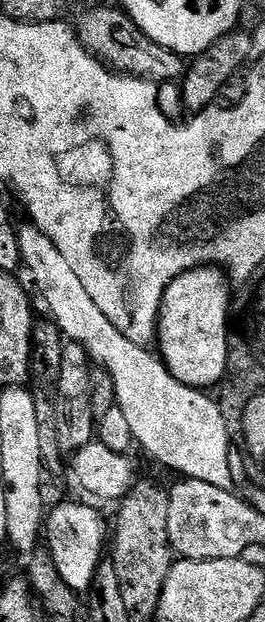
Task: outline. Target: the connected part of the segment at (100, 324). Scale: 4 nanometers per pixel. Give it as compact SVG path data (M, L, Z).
M32 225L23 226L18 230L17 240L19 241L19 249L21 250L21 261L24 270L29 270L29 275L33 278L33 283L37 286L37 291L39 294L45 298L45 303L49 306L49 311L51 314L52 322L57 324L59 330L61 330L62 336L66 340L81 343L85 347L85 352L89 355L90 360L98 368L104 369L109 372L111 381L115 385L115 397L117 398L116 406L123 413L123 417L127 417L127 422L131 424L131 433L133 434L133 442L139 448L142 447L149 455L154 455L159 462L165 467L170 467L171 470L177 472L175 474L183 476L184 478L189 478L193 480L205 481L209 485L214 485L217 489L223 489L224 491L233 491L233 478L231 477L231 467L230 467L230 454L231 454L231 438L229 437L227 431L225 430L225 424L221 416L221 411L217 405L216 400L208 395L204 390L200 388L193 388L183 385L182 382L175 381L175 377L171 377L171 373L165 368L165 364L161 362L160 358L149 347L140 347L135 345L131 341L127 341L127 337L120 329L115 325L111 325L111 321L106 315L103 314L99 309L99 305L95 305L95 301L91 301L91 296L87 293L87 289L83 289L83 284L79 281L79 277L75 277L75 269L71 269L71 265L63 257L63 253L59 253L59 249L55 249L55 245L51 241L51 237L47 237L39 228Z

